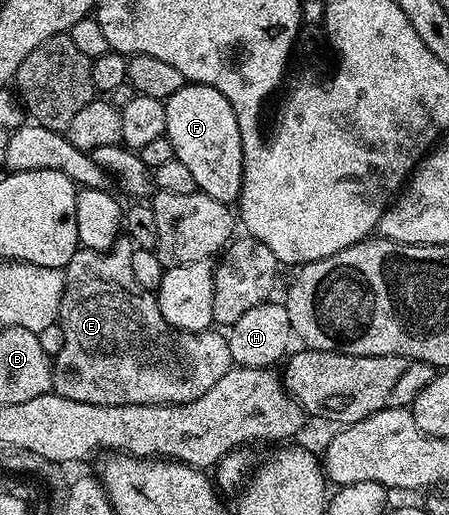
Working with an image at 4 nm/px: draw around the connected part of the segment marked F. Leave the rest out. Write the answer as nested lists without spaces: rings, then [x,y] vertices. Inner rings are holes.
[[[187,82],[164,102],[165,137],[172,141],[174,158],[190,170],[198,190],[216,201],[233,204],[242,188],[243,161],[240,125],[236,121],[236,113],[232,113],[228,97],[203,83]]]

